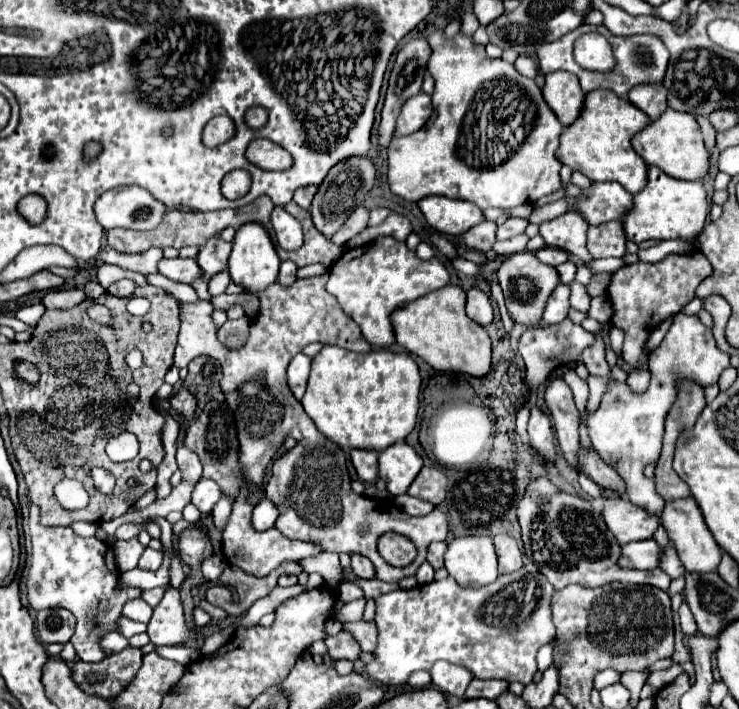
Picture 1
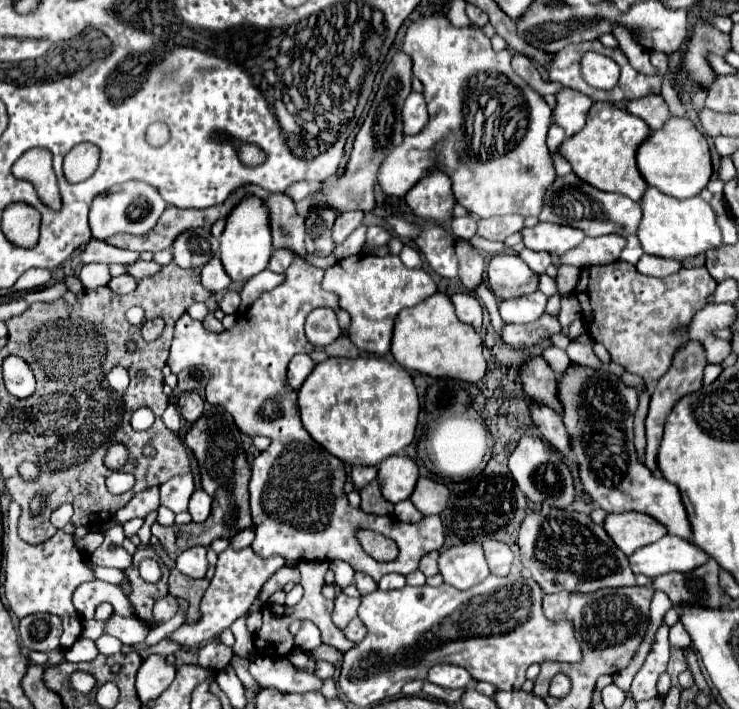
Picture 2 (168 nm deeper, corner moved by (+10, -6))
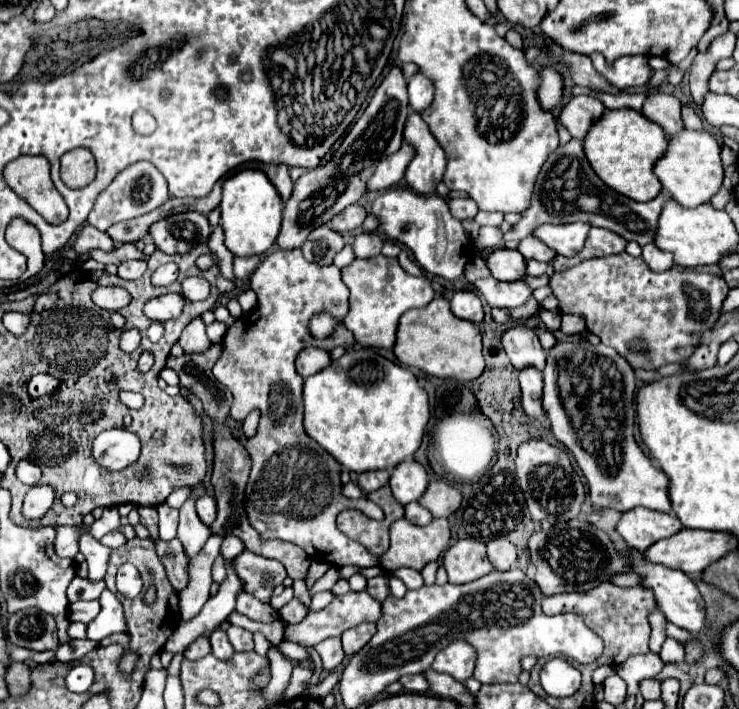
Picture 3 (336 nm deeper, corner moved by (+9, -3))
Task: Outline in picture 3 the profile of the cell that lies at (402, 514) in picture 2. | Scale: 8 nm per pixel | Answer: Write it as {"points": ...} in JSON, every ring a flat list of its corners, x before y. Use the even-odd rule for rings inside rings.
{"points":[[409,503,405,505,405,519,411,521,413,525,429,525,433,521,433,515,419,503]]}

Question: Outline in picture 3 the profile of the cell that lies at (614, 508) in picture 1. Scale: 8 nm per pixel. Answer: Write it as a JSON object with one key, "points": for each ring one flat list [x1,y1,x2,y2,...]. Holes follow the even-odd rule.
{"points":[[635,507,621,515,621,521,617,525,617,533,623,537,627,547,645,551,655,541,667,539,681,531,683,525,677,515,673,513,659,513,645,507]]}

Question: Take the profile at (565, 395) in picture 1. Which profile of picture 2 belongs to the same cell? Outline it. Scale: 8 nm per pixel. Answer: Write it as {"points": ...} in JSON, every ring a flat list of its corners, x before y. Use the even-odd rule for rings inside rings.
{"points":[[536,358,520,368,520,378,524,384,524,392,528,400,536,400,536,404,548,404,548,408,556,408,560,416,564,416,564,408,560,408,560,400,556,400,556,374,546,364,544,358]]}

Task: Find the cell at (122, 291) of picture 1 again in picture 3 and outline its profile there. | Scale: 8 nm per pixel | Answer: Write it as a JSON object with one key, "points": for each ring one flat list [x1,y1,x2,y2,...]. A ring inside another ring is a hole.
{"points":[[133,259,133,261,121,263,117,275,119,275,121,279,139,279,139,277,145,273,145,269,147,269,147,259,145,259,145,261]]}

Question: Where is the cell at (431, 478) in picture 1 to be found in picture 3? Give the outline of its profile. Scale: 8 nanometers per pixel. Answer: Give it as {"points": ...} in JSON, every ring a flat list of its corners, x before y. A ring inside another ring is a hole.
{"points":[[431,481,419,503,427,507,433,517,449,517,459,509,461,493,445,481]]}

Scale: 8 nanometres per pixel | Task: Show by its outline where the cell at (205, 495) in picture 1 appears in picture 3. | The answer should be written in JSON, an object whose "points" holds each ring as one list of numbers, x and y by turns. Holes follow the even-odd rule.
{"points":[[203,495,201,499,197,499,197,513,205,525,211,525,215,521,215,513,217,513,215,499,211,495]]}

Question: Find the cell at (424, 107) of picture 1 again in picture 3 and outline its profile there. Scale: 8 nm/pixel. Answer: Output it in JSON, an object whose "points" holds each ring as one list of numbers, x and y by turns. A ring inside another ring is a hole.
{"points":[[415,73,409,81,407,81,407,91,409,91,409,105,413,111,425,111,431,101,433,101,433,81,429,81,429,77,425,77,423,73]]}

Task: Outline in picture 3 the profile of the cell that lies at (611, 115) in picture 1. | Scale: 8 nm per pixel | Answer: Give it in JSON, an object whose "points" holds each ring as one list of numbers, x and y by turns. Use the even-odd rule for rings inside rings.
{"points":[[607,109,587,133,583,145,595,173,617,193,633,197,635,201,651,201,661,191,661,181,655,177,653,167,667,151,667,137,663,129,643,117,643,113,635,109]]}

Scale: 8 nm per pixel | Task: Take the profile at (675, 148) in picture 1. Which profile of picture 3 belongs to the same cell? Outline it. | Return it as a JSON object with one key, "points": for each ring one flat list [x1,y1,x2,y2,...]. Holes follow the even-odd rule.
{"points":[[689,131,673,135,665,157,655,165,655,175,663,183,663,189,683,207,697,207,709,203,709,199,719,191,723,183,723,165,721,165,721,147,707,131]]}

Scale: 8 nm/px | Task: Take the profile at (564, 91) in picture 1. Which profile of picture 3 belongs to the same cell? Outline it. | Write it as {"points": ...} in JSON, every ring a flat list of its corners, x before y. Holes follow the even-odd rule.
{"points":[[575,95,559,113,561,125,569,129,575,139,585,139,591,125,601,119,605,105,595,95]]}

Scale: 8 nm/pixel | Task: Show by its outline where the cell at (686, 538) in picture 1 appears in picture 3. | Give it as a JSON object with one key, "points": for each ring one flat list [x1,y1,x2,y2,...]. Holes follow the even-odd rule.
{"points":[[559,341,547,351,543,383,543,409,549,419,549,429,553,437,573,453,579,469,587,477,587,483,591,485,593,505,611,507,623,513,641,505,653,511,669,513,669,479,665,477,665,473,661,473,661,469,653,467,653,463,635,441,635,375,631,365,613,347,607,347,603,343,595,347,589,341],[559,383,567,383,569,393,561,393]]}

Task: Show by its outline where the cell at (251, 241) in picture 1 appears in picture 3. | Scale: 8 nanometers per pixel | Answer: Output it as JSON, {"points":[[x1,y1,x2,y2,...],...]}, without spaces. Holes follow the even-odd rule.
{"points":[[241,169,223,181,221,227,225,231,225,247,239,257,263,255,277,239,281,229,283,201,273,183,261,169]]}

